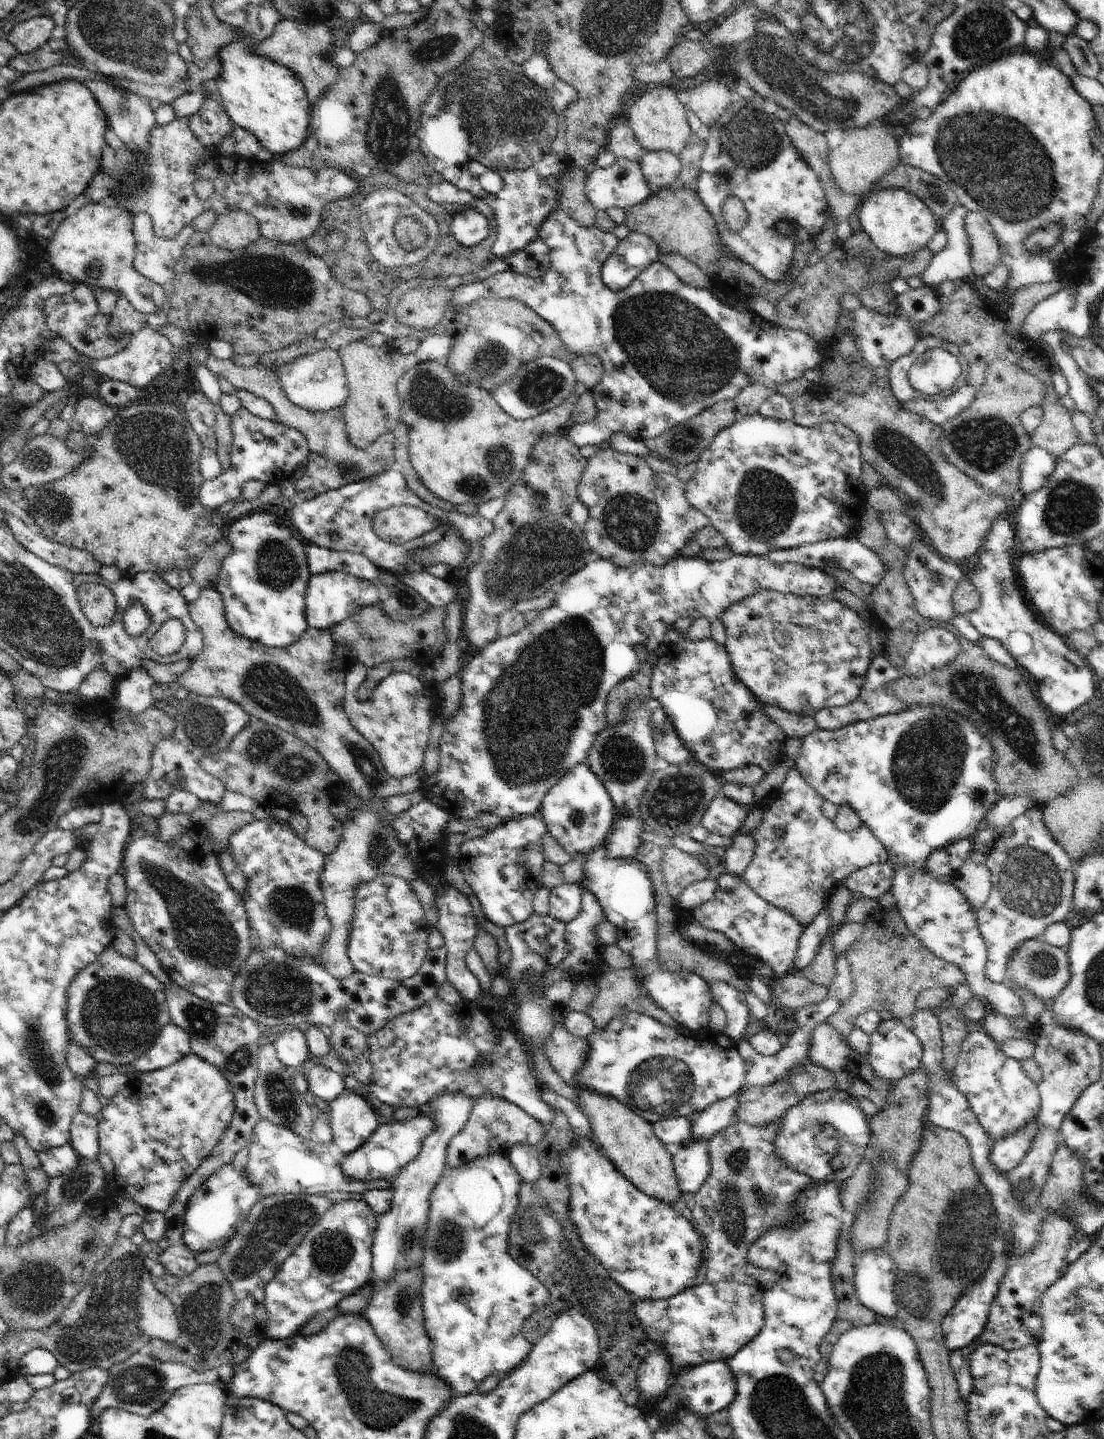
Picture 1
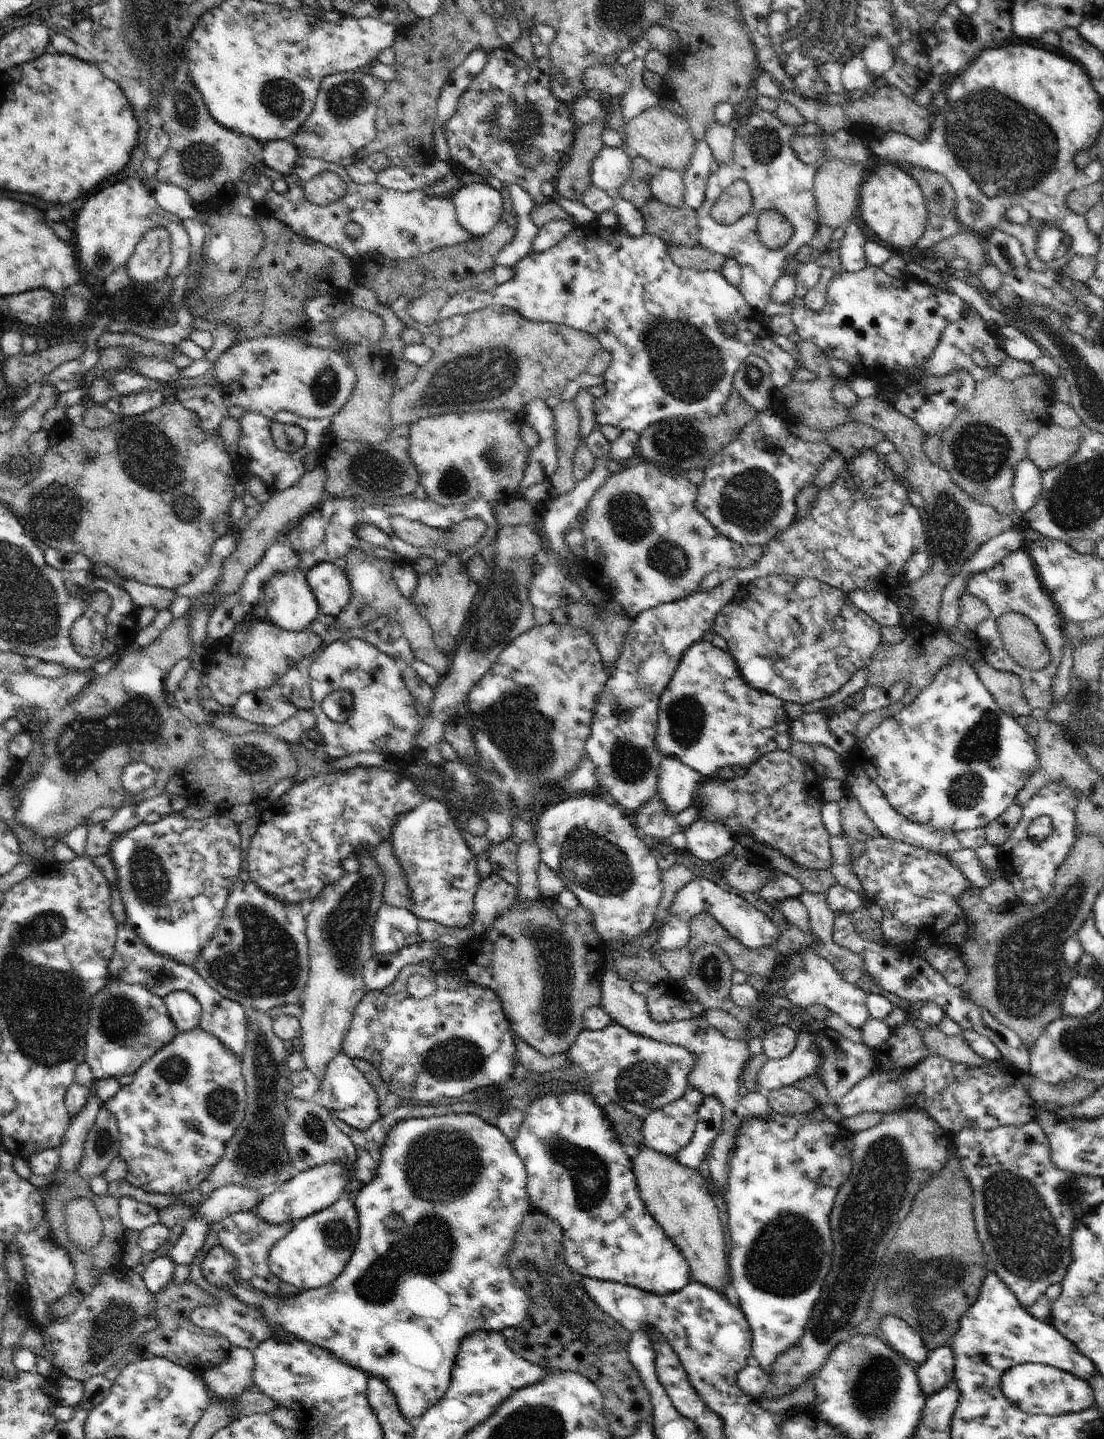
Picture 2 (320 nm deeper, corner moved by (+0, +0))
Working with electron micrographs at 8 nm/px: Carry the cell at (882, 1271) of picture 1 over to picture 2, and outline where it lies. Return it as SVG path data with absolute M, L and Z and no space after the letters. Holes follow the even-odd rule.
M884 1315L878 1333L886 1343L909 1360L914 1366L926 1362L930 1354L922 1337L901 1318L896 1315Z

